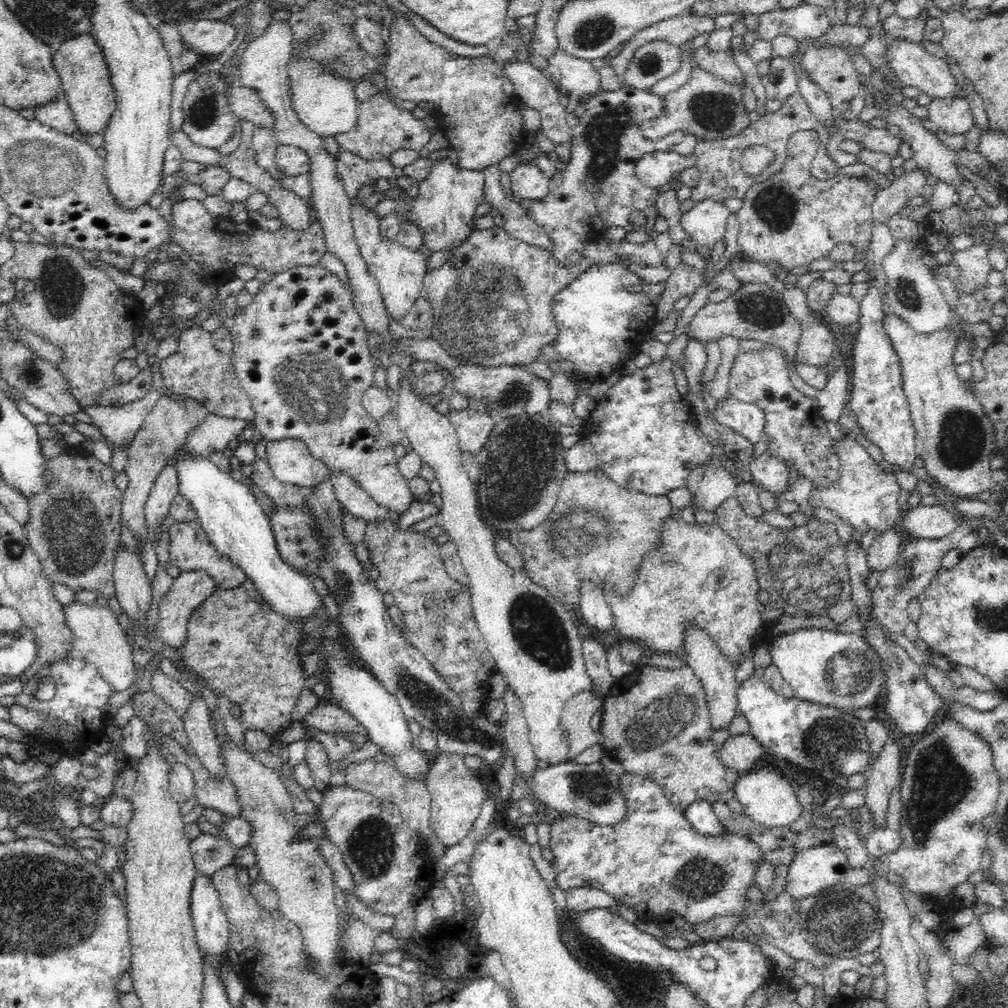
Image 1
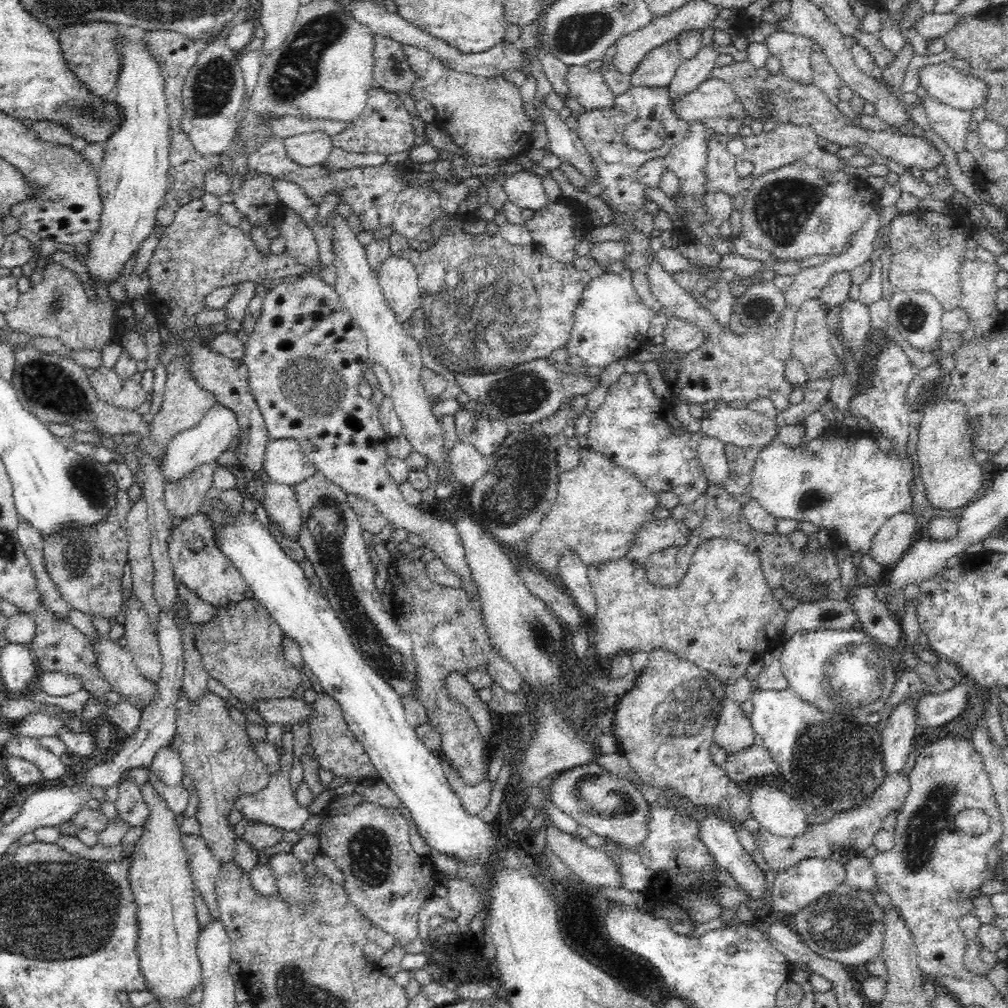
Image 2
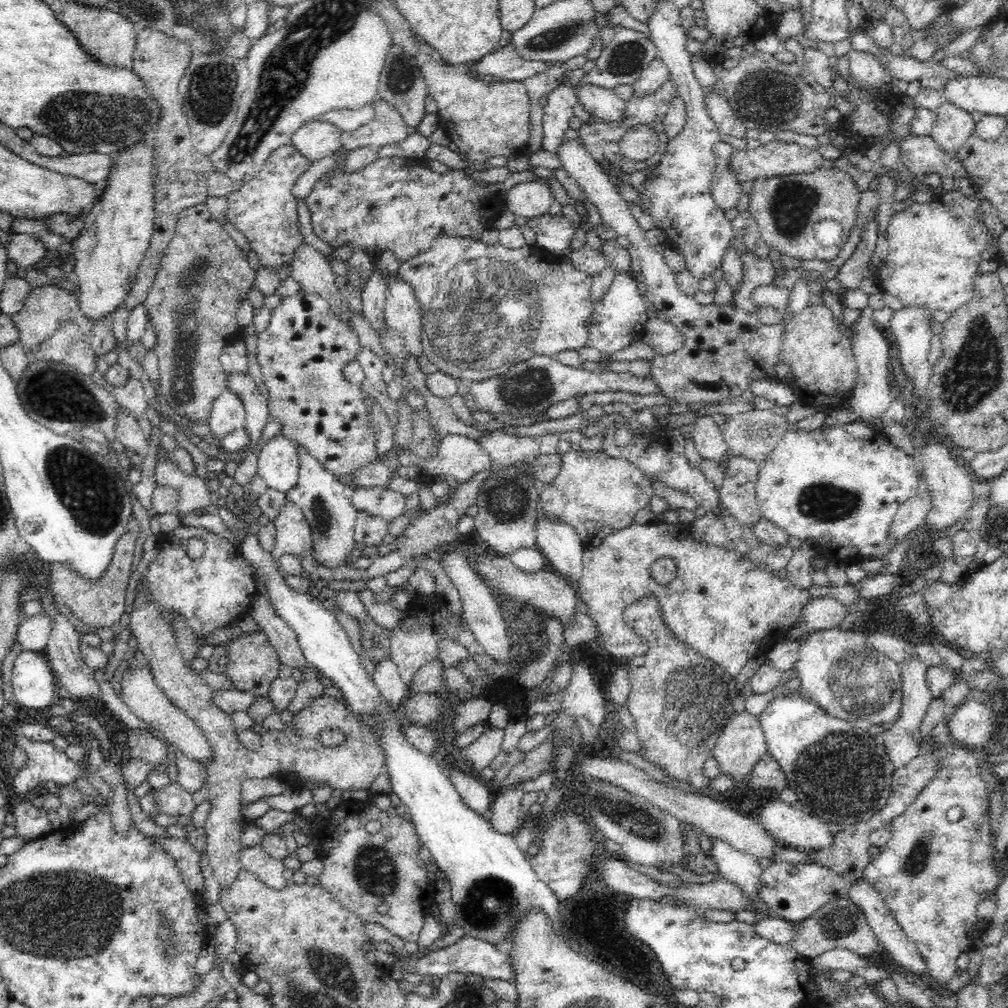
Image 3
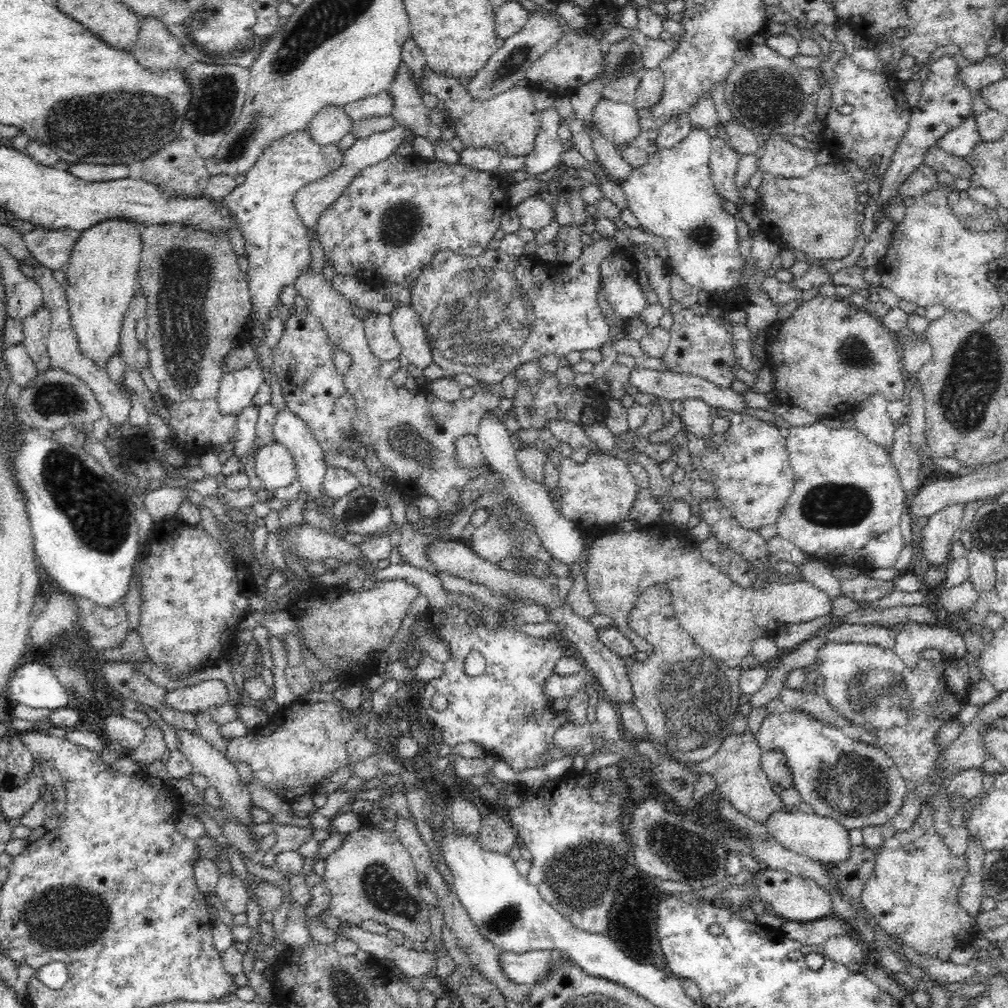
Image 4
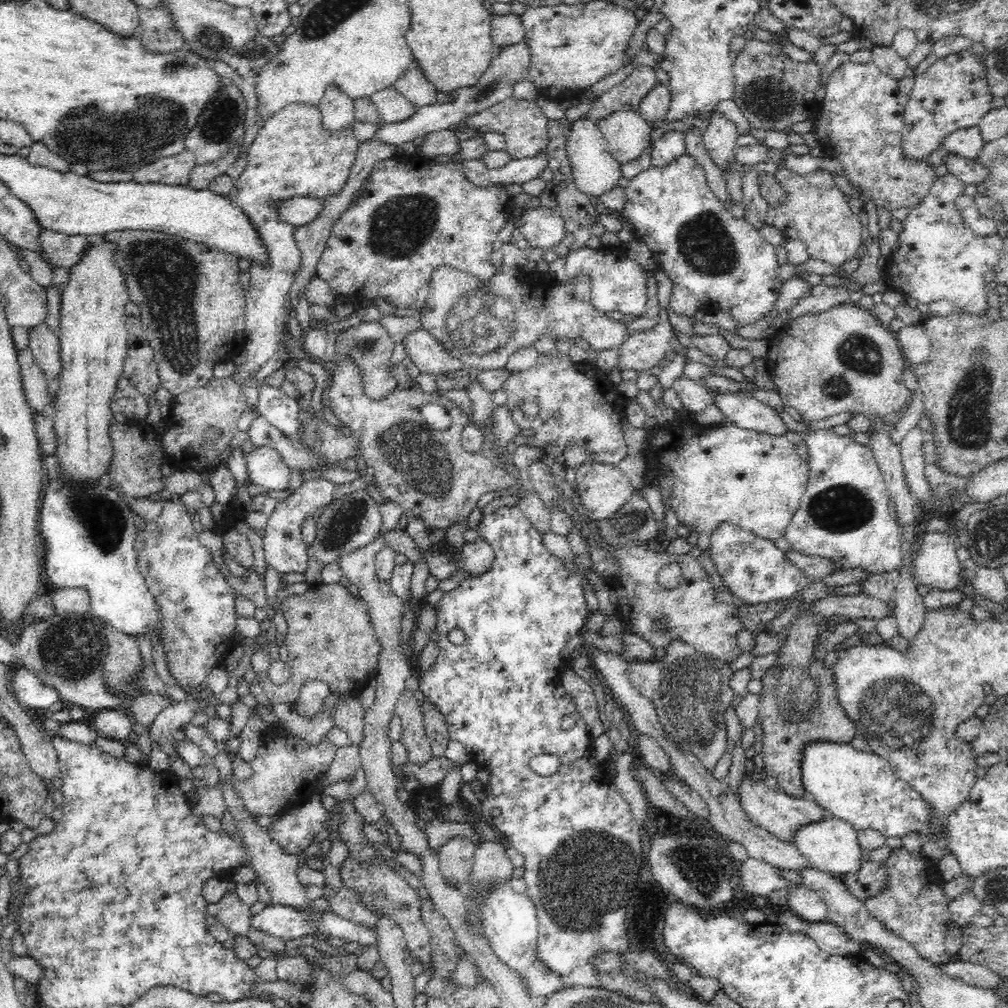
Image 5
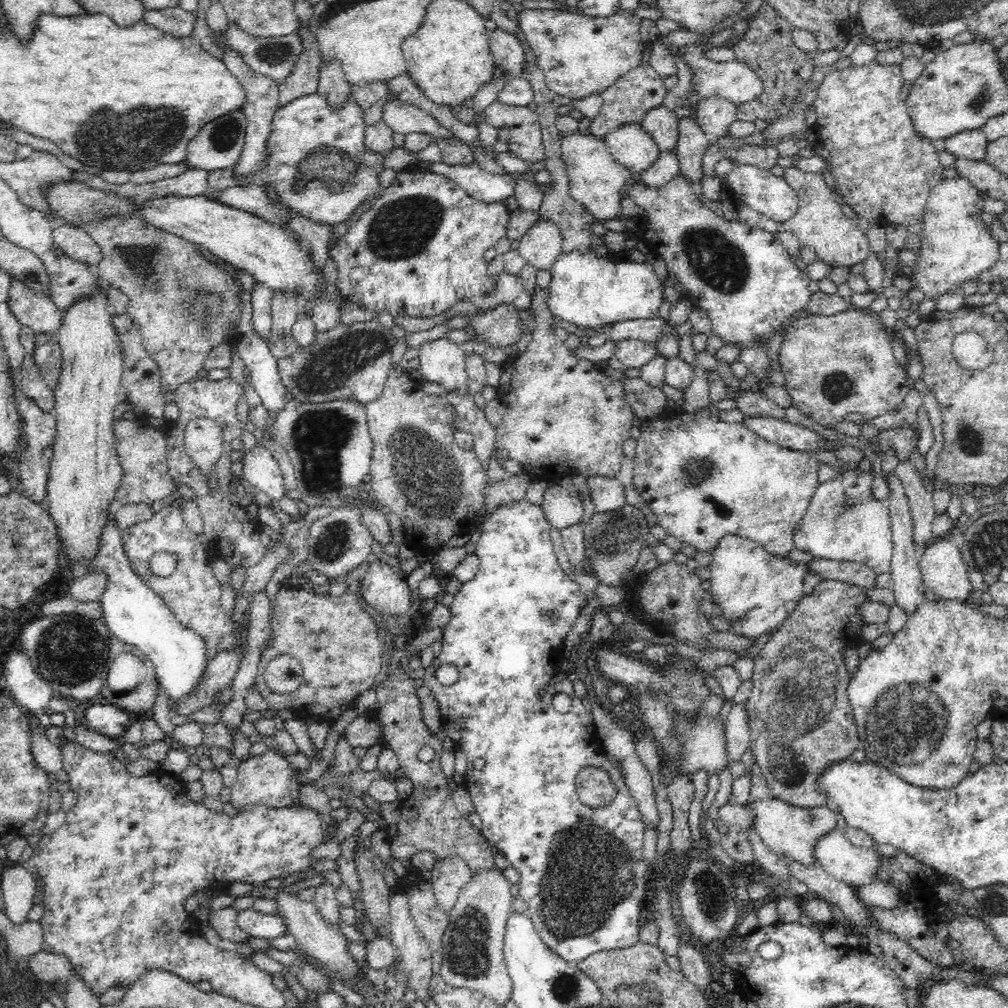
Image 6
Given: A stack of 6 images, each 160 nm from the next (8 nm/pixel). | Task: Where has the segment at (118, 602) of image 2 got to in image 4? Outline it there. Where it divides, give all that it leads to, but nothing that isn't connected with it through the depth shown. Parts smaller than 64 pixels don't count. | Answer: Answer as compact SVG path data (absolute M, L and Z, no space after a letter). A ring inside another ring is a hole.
M74 596L78 603L77 620L89 635L89 643L98 652L119 648L128 634L128 618L124 606L103 608L92 600Z

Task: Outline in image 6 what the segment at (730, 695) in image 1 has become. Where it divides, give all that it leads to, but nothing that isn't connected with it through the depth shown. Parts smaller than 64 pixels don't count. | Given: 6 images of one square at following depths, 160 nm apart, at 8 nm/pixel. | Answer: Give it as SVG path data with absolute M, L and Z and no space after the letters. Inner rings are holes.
M771 795L766 799L751 802L751 805L756 815L755 831L768 850L781 858L789 858L804 865L817 864L814 856L817 840L836 828L836 812L830 806L798 808Z

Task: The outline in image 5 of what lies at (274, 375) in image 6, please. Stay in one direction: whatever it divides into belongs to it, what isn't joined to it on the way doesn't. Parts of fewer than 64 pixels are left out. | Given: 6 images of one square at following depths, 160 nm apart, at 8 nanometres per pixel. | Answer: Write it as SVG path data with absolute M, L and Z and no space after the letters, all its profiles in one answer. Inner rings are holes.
M263 381L258 382L257 386L259 414L284 436L302 442L301 409L297 399L288 397L280 387L268 386Z

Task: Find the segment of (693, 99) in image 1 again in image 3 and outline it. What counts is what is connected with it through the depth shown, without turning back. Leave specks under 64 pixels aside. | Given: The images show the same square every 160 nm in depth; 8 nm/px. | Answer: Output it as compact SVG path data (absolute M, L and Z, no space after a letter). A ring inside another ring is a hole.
M716 88L705 94L704 101L708 115L716 124L721 137L746 138L746 126L737 119L729 101L725 96L720 96ZM638 124L622 137L619 150L627 159L643 161L650 158L660 147L660 140L648 124Z

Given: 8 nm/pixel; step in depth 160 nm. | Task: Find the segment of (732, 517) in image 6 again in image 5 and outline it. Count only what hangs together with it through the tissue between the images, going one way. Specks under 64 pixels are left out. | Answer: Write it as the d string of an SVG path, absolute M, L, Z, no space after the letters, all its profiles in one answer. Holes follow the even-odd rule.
M689 414L685 419L669 421L650 433L643 451L647 482L658 483L664 506L666 502L671 504L680 524L690 531L697 530L699 536L701 533L712 536L718 526L730 523L774 544L778 538L785 537L790 519L806 490L809 475L807 462L784 435L768 435L740 428L728 420L714 426L697 425Z

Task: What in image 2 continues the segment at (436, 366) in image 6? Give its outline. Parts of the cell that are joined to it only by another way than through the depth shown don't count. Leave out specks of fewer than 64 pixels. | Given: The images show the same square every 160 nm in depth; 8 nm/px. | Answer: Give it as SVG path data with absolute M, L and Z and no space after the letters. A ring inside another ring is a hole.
M390 255L377 270L377 278L386 305L394 311L401 324L421 306L421 289L418 271L414 263L406 258Z

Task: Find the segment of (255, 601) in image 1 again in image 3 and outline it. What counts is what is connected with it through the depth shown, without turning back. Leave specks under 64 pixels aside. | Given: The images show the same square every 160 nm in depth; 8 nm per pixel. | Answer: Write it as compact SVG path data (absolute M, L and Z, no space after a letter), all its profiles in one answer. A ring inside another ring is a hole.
M262 630L244 633L235 639L228 640L226 656L228 656L228 666L223 673L234 683L233 688L264 697L268 695L272 682L279 678L279 668L283 664L276 649Z

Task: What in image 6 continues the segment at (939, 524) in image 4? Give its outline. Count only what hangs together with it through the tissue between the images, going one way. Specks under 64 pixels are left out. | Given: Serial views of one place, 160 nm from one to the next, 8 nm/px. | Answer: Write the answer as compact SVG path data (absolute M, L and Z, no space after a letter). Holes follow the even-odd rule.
M947 538L934 540L919 555L924 587L933 591L938 599L966 603L976 594L969 580L968 564Z

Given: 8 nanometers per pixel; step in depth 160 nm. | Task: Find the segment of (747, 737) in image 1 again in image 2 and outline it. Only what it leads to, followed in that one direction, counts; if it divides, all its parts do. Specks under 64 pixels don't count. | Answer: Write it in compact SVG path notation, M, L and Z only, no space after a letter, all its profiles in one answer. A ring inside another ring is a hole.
M759 742L742 749L740 752L727 754L722 766L728 778L741 783L749 778L760 778L770 774L780 774L781 768L774 762L769 750Z

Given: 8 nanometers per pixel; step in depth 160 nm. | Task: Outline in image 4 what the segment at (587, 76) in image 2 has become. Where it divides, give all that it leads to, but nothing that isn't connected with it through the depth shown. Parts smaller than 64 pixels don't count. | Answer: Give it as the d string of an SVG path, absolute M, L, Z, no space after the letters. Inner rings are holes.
M602 98L594 105L592 121L615 148L632 144L640 134L640 118L634 104Z

